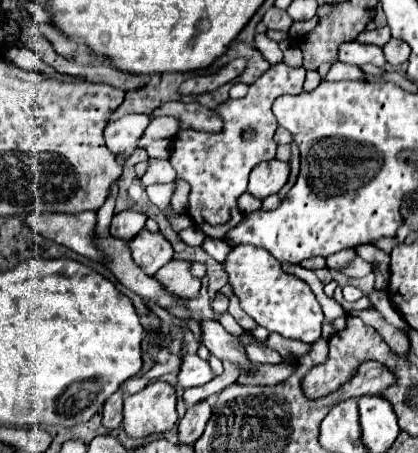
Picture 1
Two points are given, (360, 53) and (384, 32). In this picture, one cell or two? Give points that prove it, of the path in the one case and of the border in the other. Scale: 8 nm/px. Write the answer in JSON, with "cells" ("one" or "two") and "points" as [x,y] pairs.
{"cells":"two","points":[[357,40],[360,43],[377,45],[378,47],[382,48]]}

